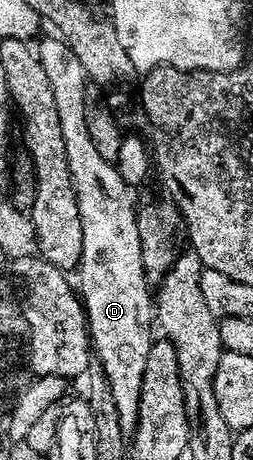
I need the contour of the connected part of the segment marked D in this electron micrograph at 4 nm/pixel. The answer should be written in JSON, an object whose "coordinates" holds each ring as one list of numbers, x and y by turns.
{"coordinates":[[51,37,42,39,34,53,46,72,46,80,50,80,50,92,54,92,64,159,81,220,78,293,84,304,84,315,88,317,88,336,95,361,102,364,110,393,114,396,114,405,118,408,120,428,128,436,136,429,140,415,142,372,146,372,146,356,154,341,154,294,142,264,137,207,132,206,133,191,126,180,122,180,115,165,98,156,94,140,90,140,90,132,86,132,84,93,90,84,88,73,63,38]]}

